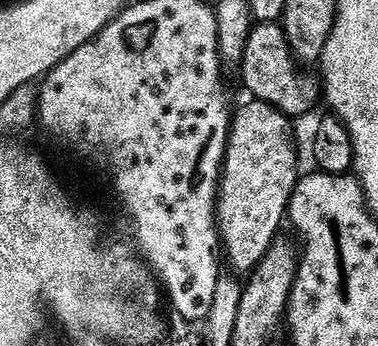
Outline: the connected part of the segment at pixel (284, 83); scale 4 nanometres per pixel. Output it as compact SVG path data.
M258 22L251 30L246 50L239 69L249 95L258 101L275 106L285 116L294 119L312 110L320 100L321 87L314 73L303 73L295 69L293 56L284 28L274 22Z

